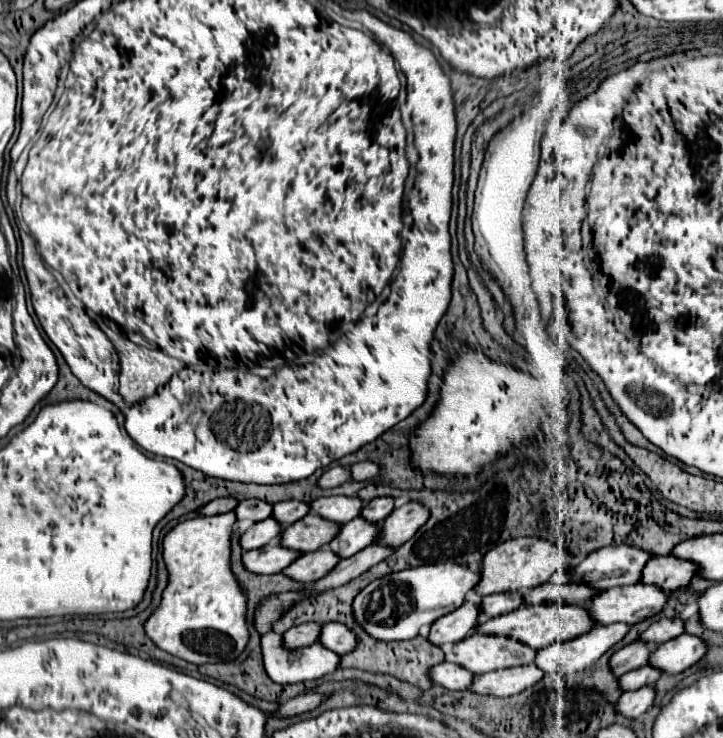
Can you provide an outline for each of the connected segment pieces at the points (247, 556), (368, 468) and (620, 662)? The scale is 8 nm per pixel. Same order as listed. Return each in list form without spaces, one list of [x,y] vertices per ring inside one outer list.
[[[271,540],[263,548],[243,552],[241,560],[243,560],[245,570],[249,570],[253,574],[277,574],[287,564],[291,564],[291,560],[295,560],[295,556],[299,556],[299,554],[287,550],[279,542]]]
[[[357,462],[349,470],[351,470],[351,480],[355,480],[355,482],[371,480],[379,474],[379,466],[373,462]]]
[[[633,642],[629,646],[623,646],[621,650],[617,650],[611,658],[609,658],[609,668],[611,668],[611,674],[613,676],[623,676],[643,664],[647,664],[649,660],[649,650],[645,644],[639,644],[639,642]]]

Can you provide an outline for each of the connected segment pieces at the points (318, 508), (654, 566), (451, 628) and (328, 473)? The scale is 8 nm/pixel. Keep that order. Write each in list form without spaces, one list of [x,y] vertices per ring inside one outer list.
[[[329,496],[311,502],[311,514],[337,524],[345,524],[347,520],[357,518],[359,508],[363,508],[363,502],[357,496]]]
[[[653,556],[641,574],[641,584],[653,584],[665,592],[673,592],[689,584],[697,574],[697,566],[689,560],[679,560],[673,556]]]
[[[465,602],[455,612],[435,620],[427,634],[427,640],[435,646],[455,644],[455,642],[463,640],[465,636],[473,634],[475,626],[477,626],[477,616],[479,616],[479,608],[475,608],[473,602]]]
[[[335,466],[335,468],[325,470],[321,474],[321,478],[317,480],[319,488],[335,488],[343,482],[347,482],[347,468],[343,468],[343,466]]]

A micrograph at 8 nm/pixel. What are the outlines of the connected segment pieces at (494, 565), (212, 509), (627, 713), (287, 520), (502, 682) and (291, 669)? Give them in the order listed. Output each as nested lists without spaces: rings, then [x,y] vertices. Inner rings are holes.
[[[515,538],[507,540],[495,548],[491,548],[483,556],[481,564],[481,580],[475,586],[475,592],[479,596],[489,596],[495,592],[523,592],[527,588],[535,588],[543,582],[547,582],[555,570],[567,568],[565,558],[567,552],[559,550],[553,542],[549,540],[539,540],[539,538]]]
[[[217,498],[217,500],[211,500],[209,504],[201,506],[197,510],[197,514],[201,514],[201,516],[213,516],[213,514],[231,512],[235,508],[235,504],[237,504],[237,500],[233,500],[233,498]]]
[[[651,686],[639,688],[635,692],[623,692],[621,698],[615,702],[615,712],[629,720],[637,720],[649,706],[653,706],[653,700],[655,690]]]
[[[285,500],[285,502],[273,504],[271,518],[275,518],[281,526],[287,526],[287,524],[293,524],[295,520],[301,520],[305,514],[307,514],[307,504],[305,502]]]
[[[533,664],[519,666],[519,668],[505,668],[499,672],[487,672],[473,678],[469,690],[483,696],[513,696],[523,692],[525,688],[533,686],[543,678],[543,672],[539,672]]]
[[[269,632],[261,638],[263,648],[263,660],[265,670],[269,678],[277,684],[295,684],[305,680],[317,680],[325,674],[335,672],[339,666],[339,656],[333,652],[327,652],[321,644],[311,644],[307,648],[299,648],[293,652],[287,652],[281,644],[281,634]]]

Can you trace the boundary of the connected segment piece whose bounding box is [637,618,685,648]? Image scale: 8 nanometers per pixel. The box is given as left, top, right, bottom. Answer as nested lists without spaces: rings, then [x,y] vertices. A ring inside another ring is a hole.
[[[661,618],[657,622],[653,622],[637,640],[645,642],[649,648],[655,648],[679,634],[683,634],[685,628],[683,628],[683,620],[681,618],[675,618],[675,620],[669,620],[669,618]]]

